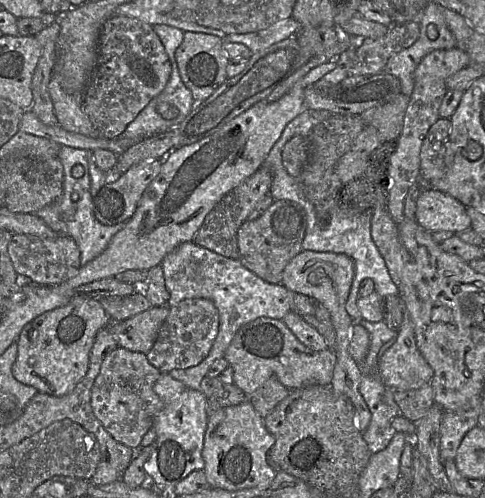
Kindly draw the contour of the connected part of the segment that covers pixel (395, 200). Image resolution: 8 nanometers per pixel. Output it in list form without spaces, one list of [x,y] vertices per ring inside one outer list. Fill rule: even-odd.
[[[457,47],[439,49],[427,54],[414,71],[414,88],[404,117],[403,128],[395,144],[387,168],[387,212],[396,225],[404,219],[405,200],[412,186],[419,181],[420,152],[431,126],[439,119],[439,108],[447,93],[446,79],[469,66],[466,52]]]

